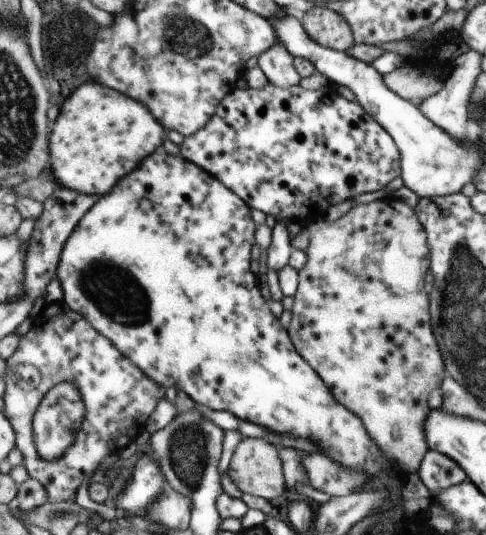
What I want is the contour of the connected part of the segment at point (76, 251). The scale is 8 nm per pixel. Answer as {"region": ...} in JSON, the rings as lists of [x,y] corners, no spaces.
{"region":[[[160,144],[156,150],[144,158],[140,162],[136,170],[132,170],[130,174],[124,176],[118,182],[118,186],[110,191],[107,195],[99,198],[96,204],[90,207],[90,210],[84,214],[72,234],[68,237],[62,249],[60,262],[57,266],[55,278],[58,279],[63,290],[62,302],[68,305],[74,312],[81,313],[96,332],[100,332],[102,336],[106,336],[120,352],[124,354],[134,364],[138,366],[150,380],[158,382],[160,386],[168,388],[174,386],[176,390],[186,392],[188,396],[194,400],[198,408],[208,407],[214,411],[226,411],[232,413],[240,421],[253,422],[264,428],[268,428],[278,434],[286,434],[287,437],[296,440],[312,440],[320,446],[322,454],[336,460],[338,464],[342,464],[344,468],[356,468],[362,470],[366,474],[366,484],[355,492],[368,492],[368,490],[386,490],[388,492],[388,500],[382,504],[380,508],[372,510],[368,516],[380,516],[386,514],[386,510],[392,508],[390,500],[398,496],[398,500],[402,498],[402,486],[396,478],[392,478],[388,474],[390,464],[380,450],[376,446],[376,442],[368,436],[364,424],[356,414],[350,412],[348,408],[335,401],[332,392],[329,392],[324,381],[317,376],[317,372],[301,358],[300,353],[294,348],[289,332],[280,320],[274,316],[268,301],[264,300],[260,288],[258,288],[258,278],[250,269],[250,252],[256,243],[256,226],[251,216],[248,204],[239,196],[236,196],[230,188],[226,188],[218,178],[214,178],[212,174],[208,174],[206,170],[196,166],[196,164],[186,160],[182,156],[168,154],[164,150],[164,146]]]}

